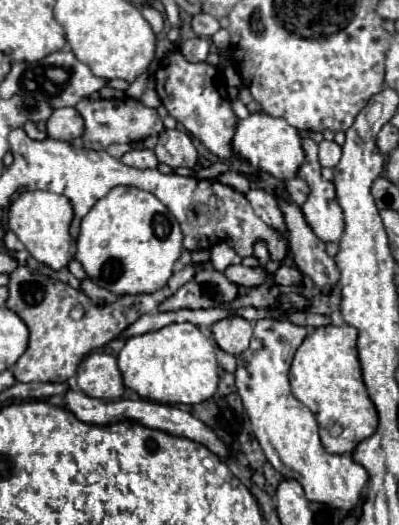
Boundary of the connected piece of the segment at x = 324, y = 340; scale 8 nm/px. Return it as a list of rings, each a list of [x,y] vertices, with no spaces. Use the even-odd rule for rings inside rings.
[[[327,325],[327,327],[313,329],[311,335],[305,337],[305,341],[295,353],[295,359],[289,371],[289,383],[291,383],[293,395],[315,415],[319,423],[321,443],[327,453],[335,453],[335,455],[353,453],[363,439],[375,433],[379,417],[373,401],[367,395],[365,383],[361,377],[355,327]],[[331,425],[341,425],[341,435],[333,437],[329,433]]]

